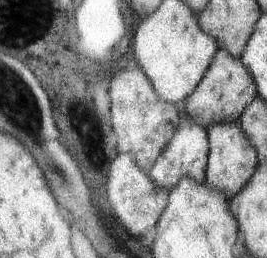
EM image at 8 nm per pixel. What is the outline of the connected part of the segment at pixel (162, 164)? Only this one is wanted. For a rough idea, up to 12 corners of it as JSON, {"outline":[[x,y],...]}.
{"outline":[[180,107],[180,125],[149,178],[171,194],[184,176],[206,183],[208,129]]}

